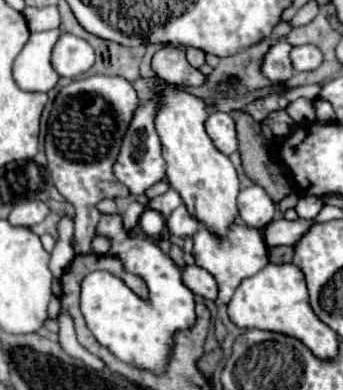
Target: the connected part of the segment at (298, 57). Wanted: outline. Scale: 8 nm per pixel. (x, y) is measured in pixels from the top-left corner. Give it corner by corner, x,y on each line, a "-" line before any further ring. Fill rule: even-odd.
300,45
292,49
290,59
296,71
314,71
322,65
324,55
316,45

